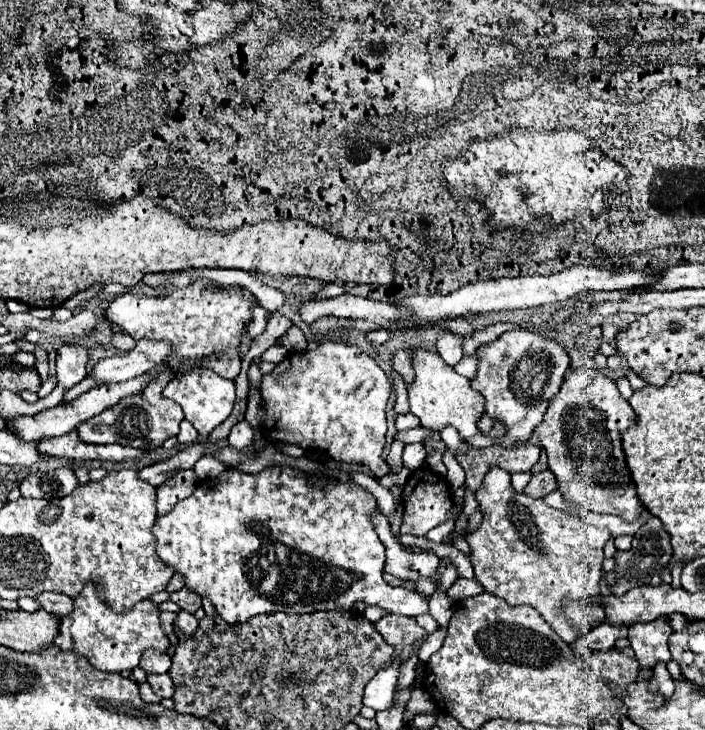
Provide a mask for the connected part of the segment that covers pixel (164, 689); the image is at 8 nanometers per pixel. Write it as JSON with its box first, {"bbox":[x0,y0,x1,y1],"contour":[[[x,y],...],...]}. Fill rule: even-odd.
{"bbox":[148,674,174,698],"contour":[[[148,674],[148,684],[152,686],[154,694],[160,698],[174,696],[174,682],[170,680],[170,674]]]}

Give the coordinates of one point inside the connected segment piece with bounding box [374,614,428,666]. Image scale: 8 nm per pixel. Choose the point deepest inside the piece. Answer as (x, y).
(401, 632)

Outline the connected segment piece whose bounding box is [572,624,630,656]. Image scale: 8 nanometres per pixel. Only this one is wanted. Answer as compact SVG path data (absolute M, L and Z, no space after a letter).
M598 624L586 636L582 636L582 640L576 640L572 648L578 656L586 656L594 650L606 650L612 648L618 638L626 638L628 630L630 630L628 624L620 624L618 628L612 624Z

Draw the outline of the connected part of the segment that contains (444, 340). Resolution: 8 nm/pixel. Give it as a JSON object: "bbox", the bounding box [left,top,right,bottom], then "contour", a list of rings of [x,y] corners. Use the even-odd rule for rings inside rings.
{"bbox":[436,332,462,368],"contour":[[[442,332],[440,338],[438,338],[438,342],[436,342],[438,354],[442,356],[442,360],[450,368],[454,368],[462,360],[462,348],[460,348],[460,344],[462,344],[462,338],[456,336],[456,334],[452,334],[452,332]]]}

